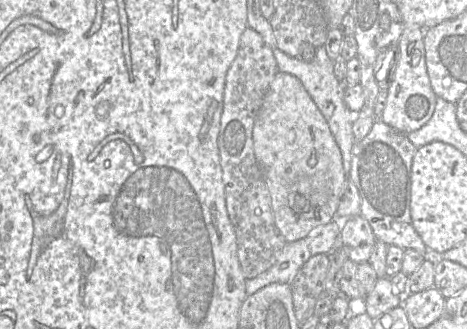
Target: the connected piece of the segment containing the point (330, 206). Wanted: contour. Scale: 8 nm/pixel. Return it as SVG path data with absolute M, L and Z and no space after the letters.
M277 72L257 114L253 143L255 157L270 192L275 225L287 242L302 239L316 227L336 219L345 184L341 151L327 121L294 75Z

